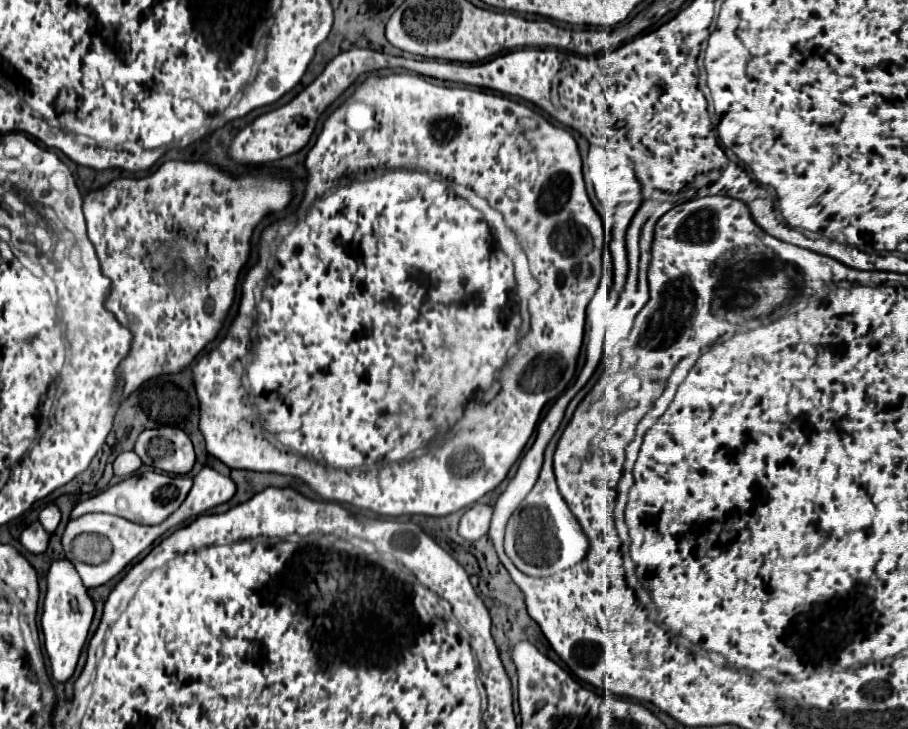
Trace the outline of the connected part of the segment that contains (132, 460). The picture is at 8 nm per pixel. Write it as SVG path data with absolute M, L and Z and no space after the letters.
M122 452L122 454L114 460L114 474L116 474L116 476L130 476L130 474L134 474L140 466L142 466L142 460L138 458L136 452Z

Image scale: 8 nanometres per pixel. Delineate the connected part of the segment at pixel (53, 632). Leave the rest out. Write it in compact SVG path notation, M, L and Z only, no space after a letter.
M56 560L52 562L48 576L48 592L44 600L44 614L42 614L42 632L44 632L44 646L50 656L52 676L58 682L66 682L78 664L80 652L86 644L88 630L94 618L94 602L88 596L88 588L80 582L80 576L76 574L76 568L68 560Z

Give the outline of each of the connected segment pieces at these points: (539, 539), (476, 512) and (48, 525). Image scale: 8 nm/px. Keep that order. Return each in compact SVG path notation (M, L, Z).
M552 452L544 460L536 486L530 490L522 506L512 514L506 526L504 548L508 558L514 562L514 566L528 576L552 576L586 558L590 542L582 526L576 522L576 516L570 512L568 504L564 502L562 494L558 492L554 468L552 468Z
M474 504L472 508L468 508L460 520L458 532L462 538L466 540L478 540L484 534L488 534L488 526L490 526L490 518L492 518L492 506L488 504Z
M52 504L52 506L46 506L46 508L40 512L40 524L42 524L50 534L56 530L60 518L62 518L62 514L60 514L58 506L54 506L54 504Z

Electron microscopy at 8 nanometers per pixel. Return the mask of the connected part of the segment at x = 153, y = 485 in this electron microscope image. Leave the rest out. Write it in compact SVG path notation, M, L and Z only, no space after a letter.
M144 472L138 476L130 476L122 482L118 482L116 486L108 488L106 492L88 498L84 502L80 502L74 510L72 510L72 518L90 514L90 512L106 512L106 514L116 514L122 516L130 522L136 524L160 524L164 522L188 496L192 488L192 478L190 476L168 476L168 474L160 474L160 472Z

